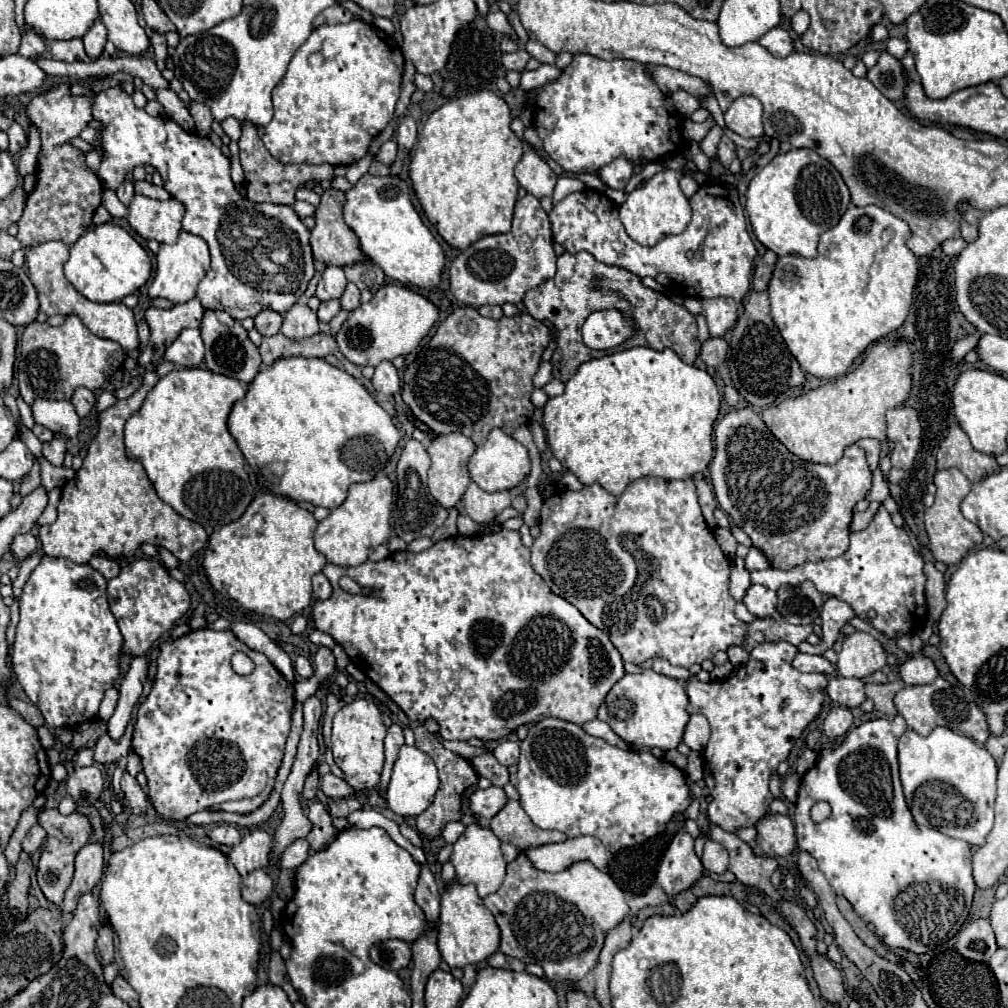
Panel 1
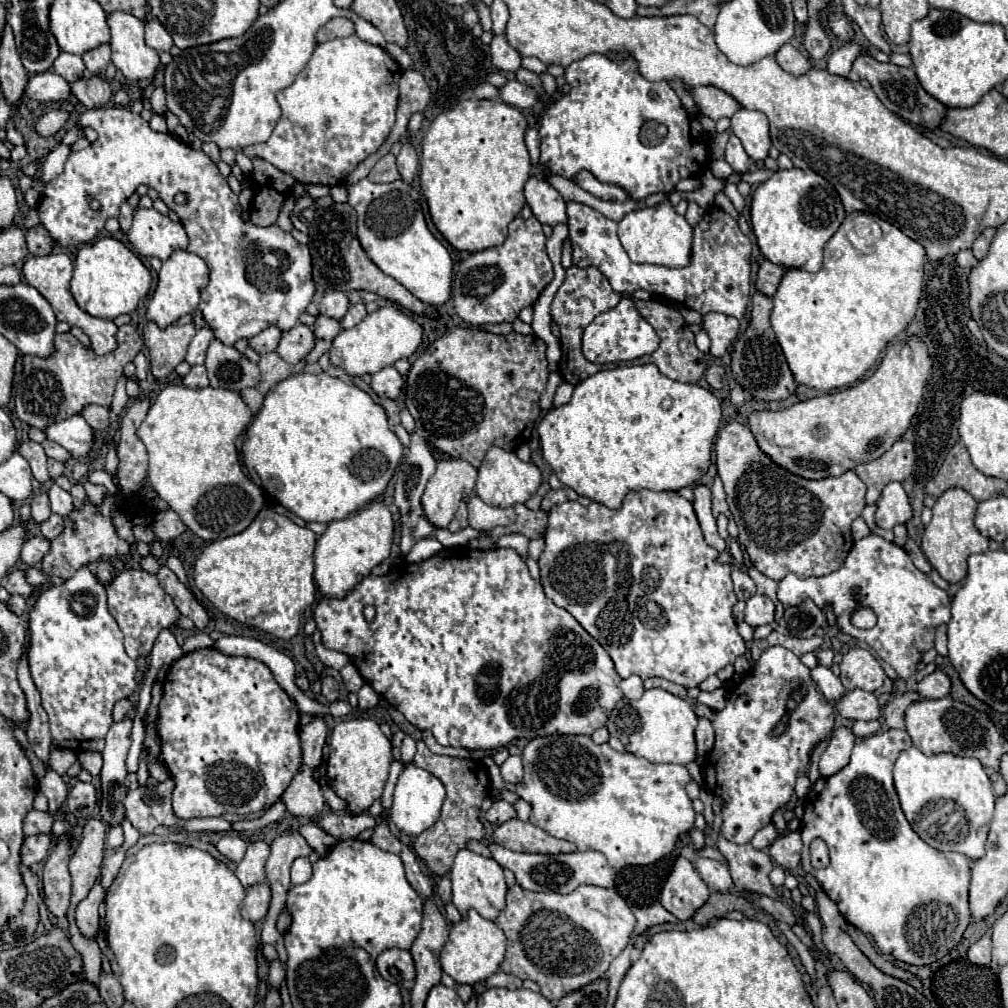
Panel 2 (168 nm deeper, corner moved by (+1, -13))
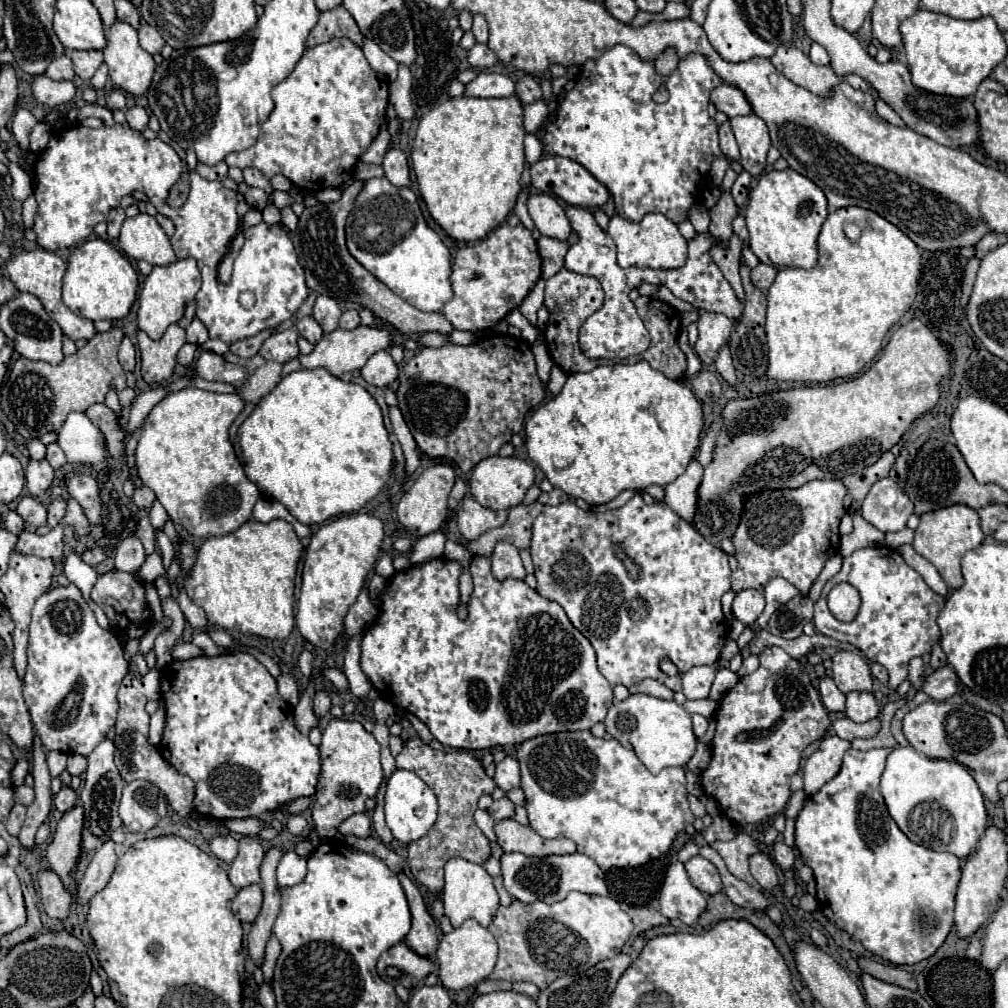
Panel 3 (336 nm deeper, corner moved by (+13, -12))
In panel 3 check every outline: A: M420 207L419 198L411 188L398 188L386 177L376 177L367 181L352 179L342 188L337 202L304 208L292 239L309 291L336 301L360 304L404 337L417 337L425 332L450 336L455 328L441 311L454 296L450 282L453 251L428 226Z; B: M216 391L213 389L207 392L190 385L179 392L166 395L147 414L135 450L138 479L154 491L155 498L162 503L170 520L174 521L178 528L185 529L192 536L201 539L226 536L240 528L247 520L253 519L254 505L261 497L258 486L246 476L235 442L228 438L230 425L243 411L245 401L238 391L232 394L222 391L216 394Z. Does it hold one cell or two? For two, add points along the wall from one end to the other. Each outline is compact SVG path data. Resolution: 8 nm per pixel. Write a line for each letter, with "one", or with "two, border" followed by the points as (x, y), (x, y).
A: two, border (365, 181), (344, 224), (344, 241), (349, 253), (411, 305), (421, 311), (440, 312)
B: one

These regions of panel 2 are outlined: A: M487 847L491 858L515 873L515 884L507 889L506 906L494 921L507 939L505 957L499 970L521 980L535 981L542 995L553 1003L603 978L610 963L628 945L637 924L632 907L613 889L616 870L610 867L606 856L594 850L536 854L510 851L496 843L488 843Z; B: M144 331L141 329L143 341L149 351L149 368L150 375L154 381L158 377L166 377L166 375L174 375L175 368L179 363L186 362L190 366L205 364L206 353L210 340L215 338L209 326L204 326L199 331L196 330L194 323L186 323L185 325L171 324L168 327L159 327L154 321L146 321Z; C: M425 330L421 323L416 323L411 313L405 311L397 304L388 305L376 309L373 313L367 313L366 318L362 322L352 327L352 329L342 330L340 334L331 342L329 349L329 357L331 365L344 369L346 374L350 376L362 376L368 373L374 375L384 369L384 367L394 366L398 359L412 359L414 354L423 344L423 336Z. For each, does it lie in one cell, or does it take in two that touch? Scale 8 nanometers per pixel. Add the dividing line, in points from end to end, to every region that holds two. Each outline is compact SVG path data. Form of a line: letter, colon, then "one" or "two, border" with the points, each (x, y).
A: two, border (515, 882), (529, 890), (553, 890), (559, 893), (567, 893), (585, 883), (612, 888)
B: two, border (197, 331), (187, 346), (183, 356), (184, 361)
C: one

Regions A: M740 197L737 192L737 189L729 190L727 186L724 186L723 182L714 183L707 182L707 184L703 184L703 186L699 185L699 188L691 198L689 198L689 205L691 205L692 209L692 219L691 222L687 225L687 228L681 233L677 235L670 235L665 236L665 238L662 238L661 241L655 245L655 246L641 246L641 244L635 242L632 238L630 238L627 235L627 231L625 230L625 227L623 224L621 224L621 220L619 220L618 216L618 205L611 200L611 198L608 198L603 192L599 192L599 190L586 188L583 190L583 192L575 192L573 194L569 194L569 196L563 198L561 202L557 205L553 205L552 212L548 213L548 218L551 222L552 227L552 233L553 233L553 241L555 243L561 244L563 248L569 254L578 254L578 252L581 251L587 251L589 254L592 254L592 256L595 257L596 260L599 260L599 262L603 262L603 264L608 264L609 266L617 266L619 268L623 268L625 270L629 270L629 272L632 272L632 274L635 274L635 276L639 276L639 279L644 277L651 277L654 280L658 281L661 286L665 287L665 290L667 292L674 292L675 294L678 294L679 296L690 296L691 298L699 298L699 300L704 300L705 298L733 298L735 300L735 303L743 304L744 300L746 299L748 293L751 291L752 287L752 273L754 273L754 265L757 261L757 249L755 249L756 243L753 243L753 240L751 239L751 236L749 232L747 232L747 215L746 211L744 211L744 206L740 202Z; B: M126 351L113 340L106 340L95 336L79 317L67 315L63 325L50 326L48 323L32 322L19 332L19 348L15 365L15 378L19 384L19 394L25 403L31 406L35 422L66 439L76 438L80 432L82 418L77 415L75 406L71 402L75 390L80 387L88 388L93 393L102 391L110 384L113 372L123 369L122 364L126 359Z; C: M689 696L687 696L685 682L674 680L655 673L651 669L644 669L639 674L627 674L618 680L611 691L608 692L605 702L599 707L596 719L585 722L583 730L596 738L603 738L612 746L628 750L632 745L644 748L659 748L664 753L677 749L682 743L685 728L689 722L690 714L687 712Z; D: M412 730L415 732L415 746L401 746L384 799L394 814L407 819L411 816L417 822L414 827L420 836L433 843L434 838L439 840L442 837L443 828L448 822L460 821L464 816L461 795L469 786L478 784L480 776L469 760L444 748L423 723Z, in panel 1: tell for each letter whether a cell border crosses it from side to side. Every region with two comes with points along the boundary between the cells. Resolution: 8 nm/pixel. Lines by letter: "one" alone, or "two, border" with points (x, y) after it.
A: one
B: two, border (70, 401), (68, 399), (59, 400), (39, 397), (31, 406)
C: two, border (596, 719), (604, 721), (631, 745)
D: two, border (415, 746), (432, 759), (437, 768), (439, 784), (432, 802), (413, 818)

